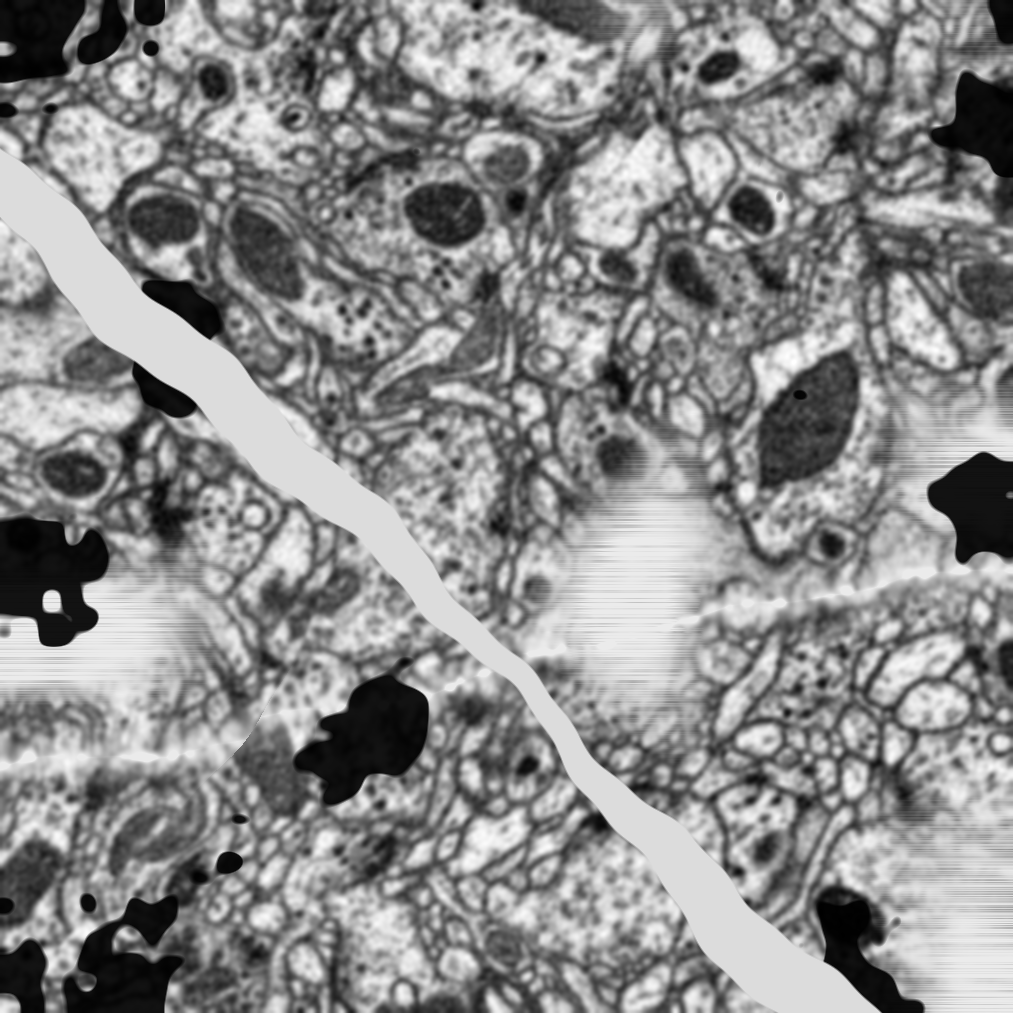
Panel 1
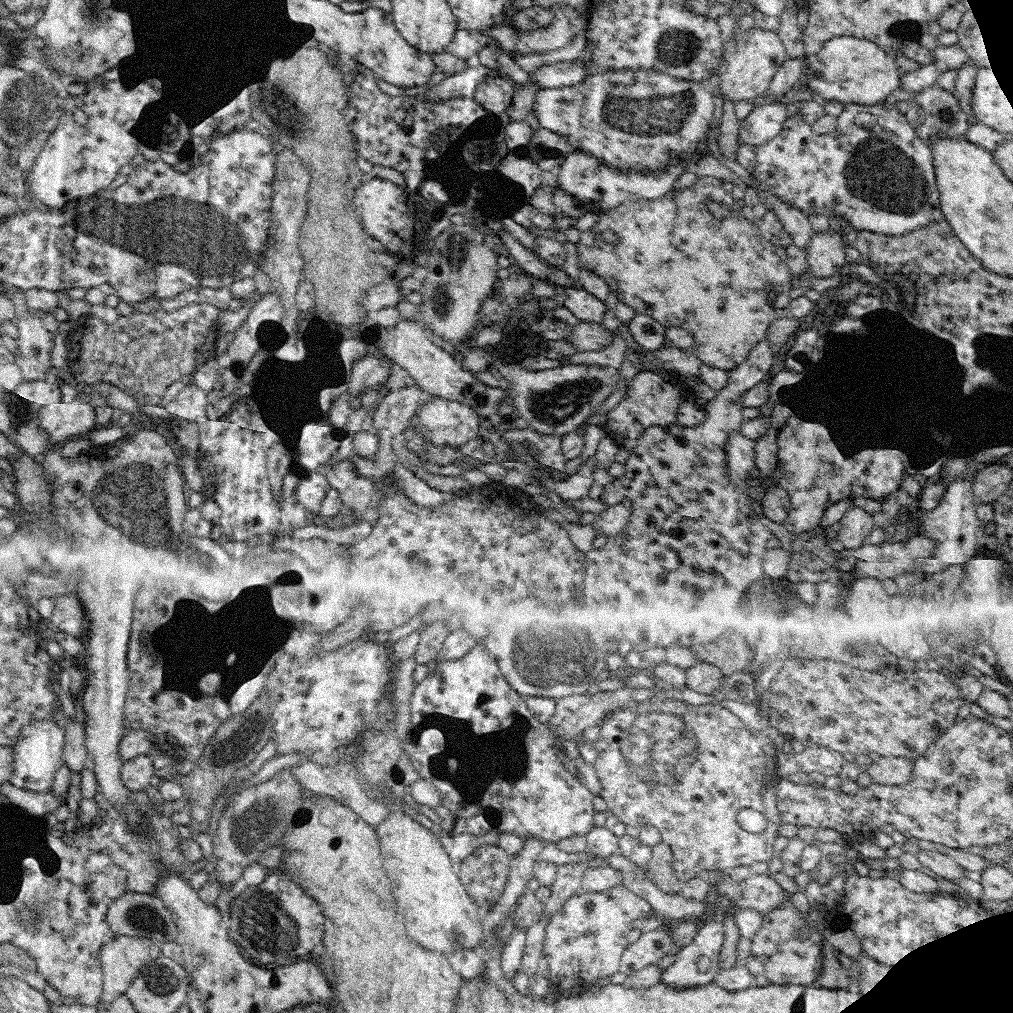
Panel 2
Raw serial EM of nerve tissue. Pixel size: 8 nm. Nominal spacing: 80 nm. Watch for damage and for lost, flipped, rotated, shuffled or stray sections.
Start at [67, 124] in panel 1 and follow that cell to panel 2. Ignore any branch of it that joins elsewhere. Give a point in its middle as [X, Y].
[235, 994]

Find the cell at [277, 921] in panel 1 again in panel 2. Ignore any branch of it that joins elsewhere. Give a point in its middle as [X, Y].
[867, 601]

